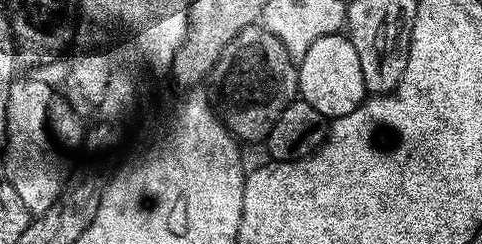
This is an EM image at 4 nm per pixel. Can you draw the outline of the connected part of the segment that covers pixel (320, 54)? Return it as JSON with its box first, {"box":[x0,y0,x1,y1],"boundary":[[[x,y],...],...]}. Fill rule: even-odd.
{"box":[298,33,368,120],"boundary":[[[342,33],[321,36],[311,43],[298,63],[299,96],[327,120],[344,117],[363,104],[368,92],[358,53]]]}

